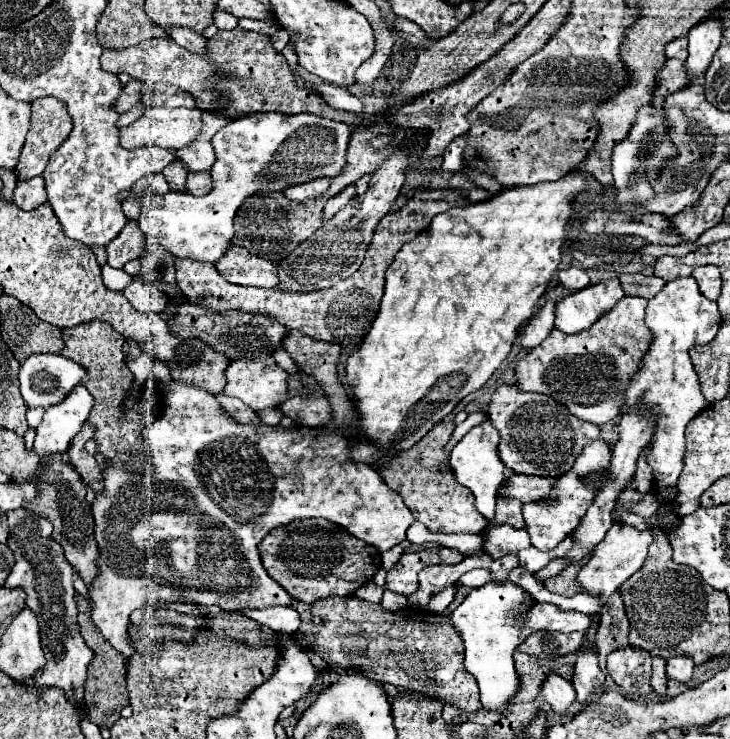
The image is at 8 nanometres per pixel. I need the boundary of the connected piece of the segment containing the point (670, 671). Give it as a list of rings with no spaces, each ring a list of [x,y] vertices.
[[[686,656],[670,658],[666,662],[666,674],[668,674],[668,678],[674,678],[678,682],[690,682],[692,670],[694,670],[694,662],[690,662],[690,658],[686,658]]]

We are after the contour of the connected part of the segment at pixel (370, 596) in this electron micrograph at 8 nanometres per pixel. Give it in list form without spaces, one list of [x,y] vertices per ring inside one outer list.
[[[368,582],[366,586],[362,586],[358,592],[356,592],[356,596],[358,598],[364,598],[364,600],[368,600],[368,602],[380,602],[382,600],[382,592],[384,592],[384,588],[380,588],[380,586],[376,586],[374,582]]]

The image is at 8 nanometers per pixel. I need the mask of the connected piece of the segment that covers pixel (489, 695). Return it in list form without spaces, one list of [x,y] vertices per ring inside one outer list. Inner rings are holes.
[[[510,580],[502,584],[488,582],[482,588],[472,590],[450,616],[454,628],[464,640],[464,665],[480,686],[480,702],[498,712],[504,712],[508,700],[518,692],[518,676],[514,670],[512,654],[518,646],[518,632],[524,628],[528,612],[528,608],[522,610],[522,596],[524,590]],[[516,612],[520,612],[518,618],[512,616]]]

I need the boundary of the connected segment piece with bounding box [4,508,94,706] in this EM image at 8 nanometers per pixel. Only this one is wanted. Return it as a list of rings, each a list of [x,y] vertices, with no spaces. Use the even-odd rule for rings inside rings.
[[[10,510],[8,514],[8,548],[14,554],[14,566],[10,570],[10,576],[6,578],[8,588],[22,588],[26,592],[26,606],[36,614],[40,622],[40,636],[42,636],[42,648],[46,654],[46,668],[42,674],[38,672],[32,680],[34,686],[56,686],[62,688],[68,696],[68,700],[76,706],[84,698],[84,680],[86,680],[86,668],[92,660],[92,650],[84,644],[84,638],[80,636],[78,626],[78,610],[74,600],[74,568],[64,558],[62,548],[52,538],[52,526],[46,518],[26,510]]]

